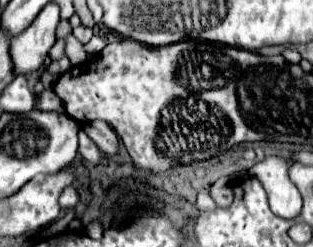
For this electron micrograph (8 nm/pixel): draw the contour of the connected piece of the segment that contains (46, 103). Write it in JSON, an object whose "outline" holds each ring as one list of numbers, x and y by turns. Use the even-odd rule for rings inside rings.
{"outline":[[52,89,42,91,40,101,38,101,38,109,42,109,42,111,60,111,60,113,64,113,64,105,62,105,62,101,58,99,58,95,56,95]]}

